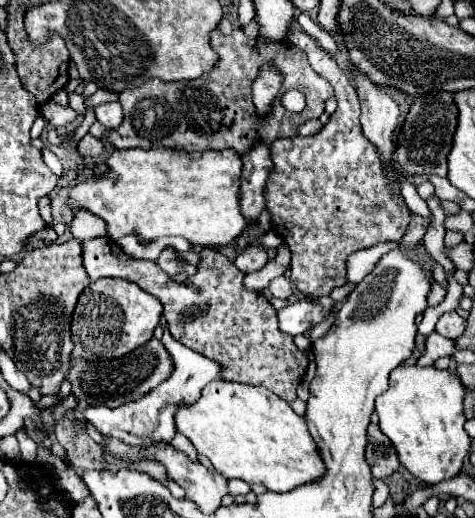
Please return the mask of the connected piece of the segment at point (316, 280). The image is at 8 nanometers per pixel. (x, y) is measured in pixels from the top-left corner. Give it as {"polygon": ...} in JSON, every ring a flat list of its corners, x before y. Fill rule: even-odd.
{"polygon":[[290,28,286,40,302,48,310,66,332,84,338,108,318,134,272,142,274,166,264,194,266,210,272,218,272,230,290,248,290,280,302,294,326,296,332,288,346,284,346,258,352,252,384,240,398,242,408,228,410,214,408,206,386,188,376,148,362,134,358,94,344,70,306,32]]}

